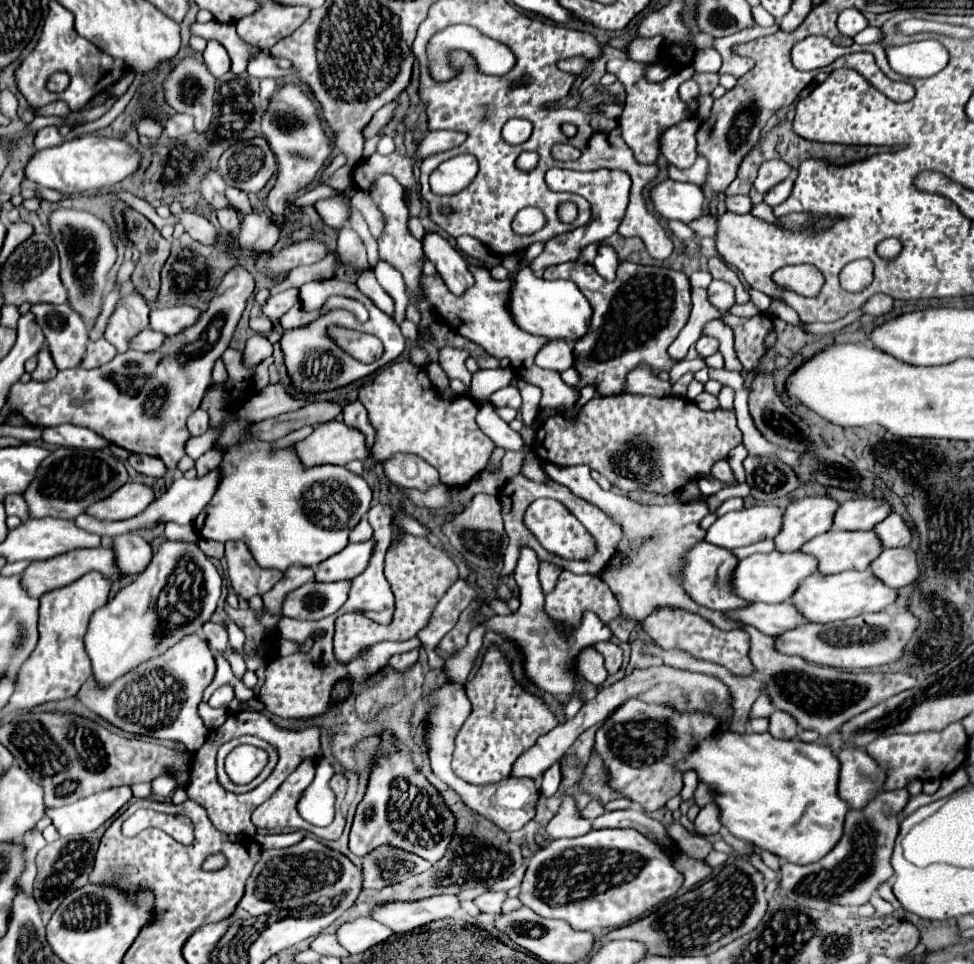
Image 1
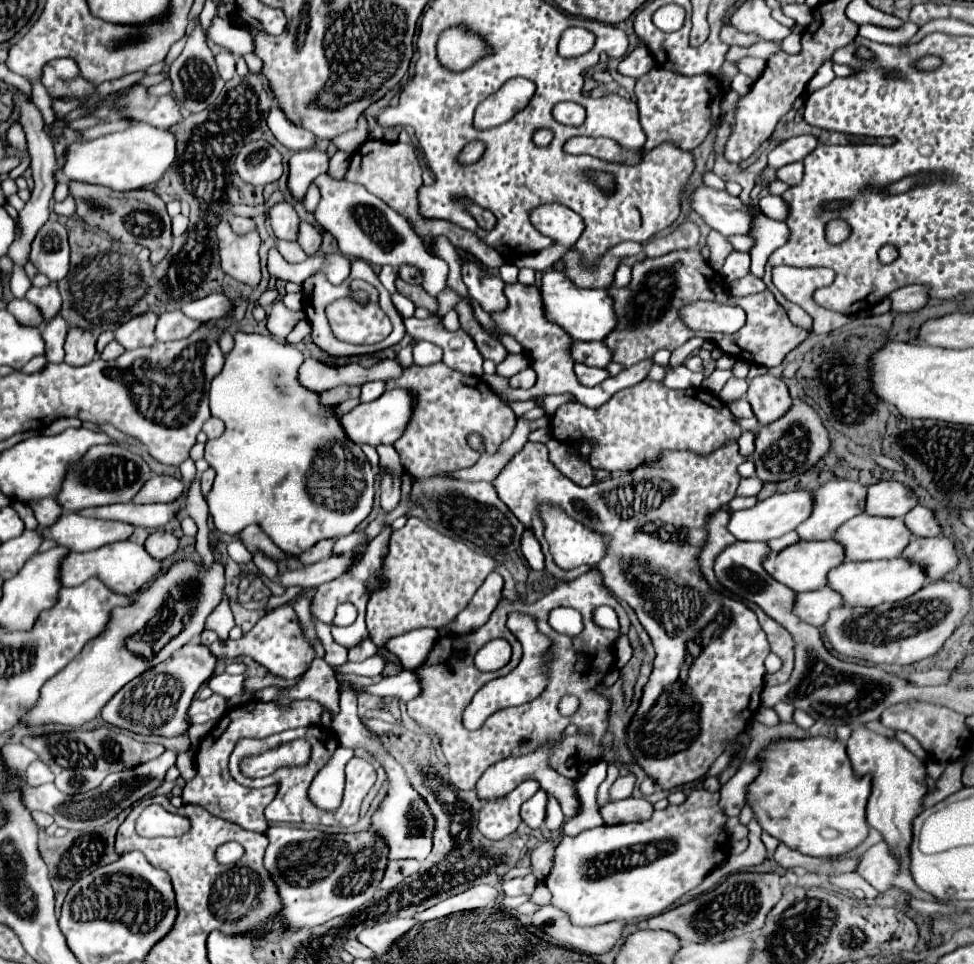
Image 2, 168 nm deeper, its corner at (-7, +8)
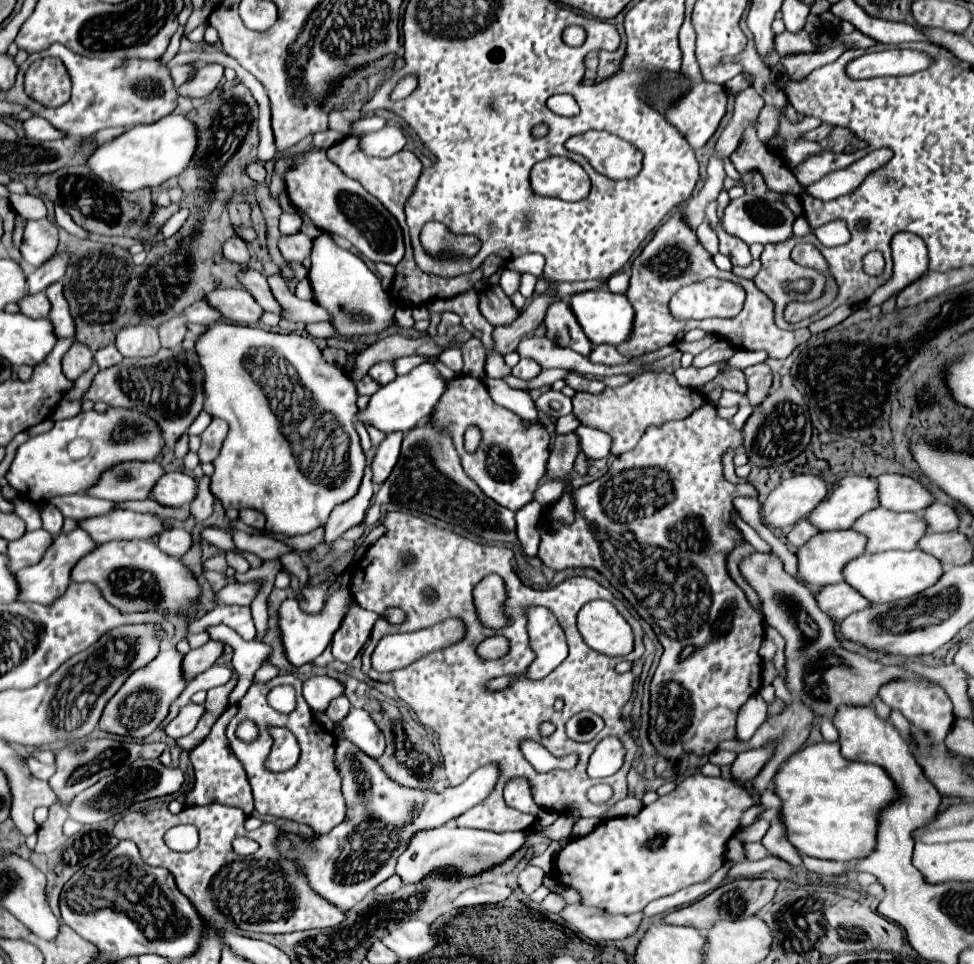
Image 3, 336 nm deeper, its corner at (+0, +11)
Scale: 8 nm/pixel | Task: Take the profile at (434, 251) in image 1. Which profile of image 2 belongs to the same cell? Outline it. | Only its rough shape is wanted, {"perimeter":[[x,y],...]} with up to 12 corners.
{"perimeter":[[462,261],[468,295],[484,311],[506,307],[504,281],[472,261]]}

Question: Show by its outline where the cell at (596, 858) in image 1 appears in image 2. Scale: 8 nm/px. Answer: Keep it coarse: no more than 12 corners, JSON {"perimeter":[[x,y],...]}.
{"perimeter":[[718,793],[562,835],[574,925],[660,915],[728,857]]}

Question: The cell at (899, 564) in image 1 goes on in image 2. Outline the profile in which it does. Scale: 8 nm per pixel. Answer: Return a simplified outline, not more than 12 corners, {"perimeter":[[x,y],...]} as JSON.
{"perimeter":[[916,537],[900,557],[920,565],[928,583],[958,563],[946,537]]}

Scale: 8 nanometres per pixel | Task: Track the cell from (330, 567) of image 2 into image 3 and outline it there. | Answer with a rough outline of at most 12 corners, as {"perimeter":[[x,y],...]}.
{"perimeter":[[229,582],[215,594],[217,604],[249,606],[259,582]]}

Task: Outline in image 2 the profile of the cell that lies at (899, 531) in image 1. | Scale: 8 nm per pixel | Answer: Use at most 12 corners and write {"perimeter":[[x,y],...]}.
{"perimeter":[[916,505],[904,525],[916,537],[940,535],[932,511]]}

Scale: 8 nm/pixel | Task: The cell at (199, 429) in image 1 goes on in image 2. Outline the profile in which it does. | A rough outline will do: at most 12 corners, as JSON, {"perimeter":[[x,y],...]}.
{"perimeter":[[216,417],[204,423],[202,431],[208,439],[222,433],[222,421]]}

